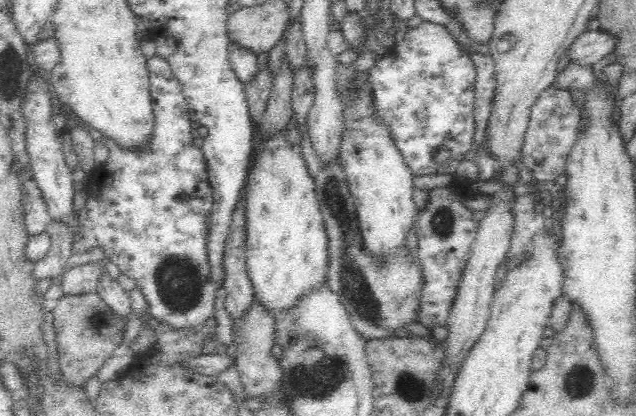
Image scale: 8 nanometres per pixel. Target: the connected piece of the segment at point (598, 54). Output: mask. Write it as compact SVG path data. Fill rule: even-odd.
M595 26L576 37L566 52L567 59L573 58L575 62L589 67L610 53L615 53L617 45L619 37Z

